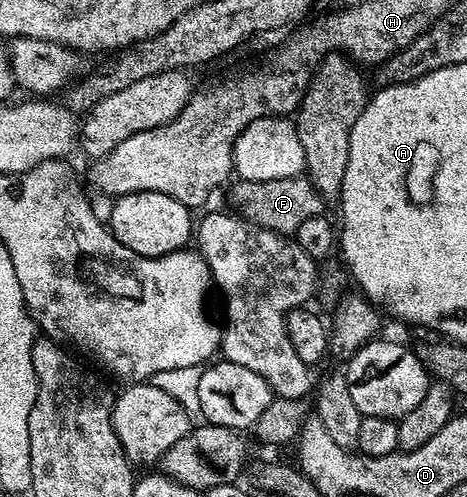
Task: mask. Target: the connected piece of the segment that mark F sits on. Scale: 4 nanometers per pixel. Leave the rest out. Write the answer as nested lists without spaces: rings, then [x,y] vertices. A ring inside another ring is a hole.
[[[302,174],[291,178],[279,178],[271,182],[255,182],[254,180],[236,181],[237,185],[230,190],[236,211],[242,220],[248,220],[257,228],[266,228],[280,236],[292,237],[307,222],[307,218],[315,218],[326,211],[327,201],[319,194],[319,190],[309,181],[308,175]]]

